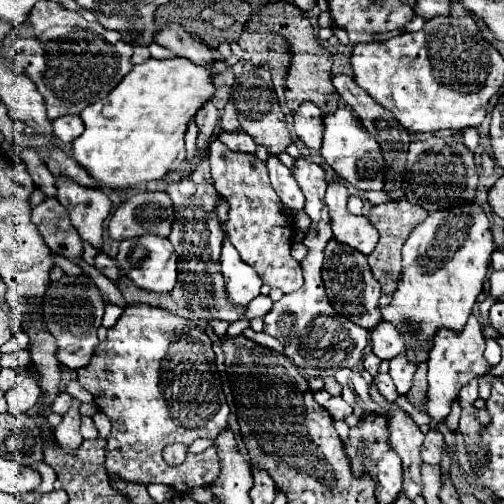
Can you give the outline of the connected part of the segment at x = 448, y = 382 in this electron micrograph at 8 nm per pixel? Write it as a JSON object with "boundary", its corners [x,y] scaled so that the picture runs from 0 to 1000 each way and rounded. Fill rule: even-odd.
{"boundary":[[[940,623],[929,631],[925,655],[917,655],[917,663],[885,663],[885,655],[877,655],[877,663],[861,671],[861,690],[853,694],[853,710],[849,710],[849,782],[845,782],[849,794],[845,821],[853,825],[857,849],[865,849],[873,837],[885,833],[885,825],[893,821],[893,806],[905,794],[917,766],[972,738],[972,722],[960,710],[960,690],[964,683],[960,683],[956,651]]]}

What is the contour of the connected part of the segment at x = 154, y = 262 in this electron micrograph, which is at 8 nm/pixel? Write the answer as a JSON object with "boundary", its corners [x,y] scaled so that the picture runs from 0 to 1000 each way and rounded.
{"boundary":[[[286,464],[258,476],[246,476],[238,484],[238,500],[230,512],[234,532],[278,571],[290,571],[298,579],[341,579],[341,571],[353,560],[353,532],[349,532],[353,508],[345,500],[345,488],[333,472],[317,472],[310,464]]]}

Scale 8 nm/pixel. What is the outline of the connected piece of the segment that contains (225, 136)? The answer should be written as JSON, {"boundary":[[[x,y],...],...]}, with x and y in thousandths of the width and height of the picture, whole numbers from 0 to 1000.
{"boundary":[[[440,262],[433,274],[437,274],[456,298],[464,298],[464,302],[508,306],[508,286],[504,286],[504,278],[500,278],[488,262],[464,262],[464,266]]]}

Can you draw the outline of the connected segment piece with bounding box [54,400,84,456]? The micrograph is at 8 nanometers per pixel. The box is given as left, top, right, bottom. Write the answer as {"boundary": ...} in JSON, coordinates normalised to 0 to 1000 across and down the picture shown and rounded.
{"boundary":[[[147,794],[143,810],[127,821],[127,833],[119,837],[119,845],[107,849],[107,861],[111,861],[111,869],[115,869],[115,885],[119,885],[131,901],[139,901],[139,905],[151,905],[155,885],[159,885],[163,873],[167,873],[167,869],[159,865],[159,853],[155,853],[155,845],[159,845],[155,806],[159,806],[159,798]]]}

